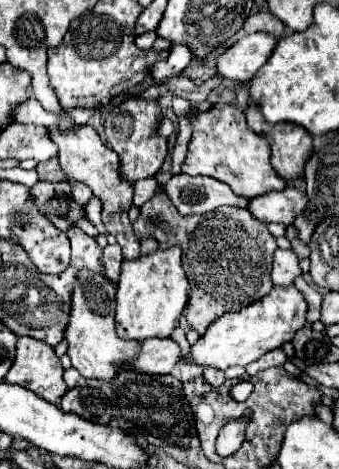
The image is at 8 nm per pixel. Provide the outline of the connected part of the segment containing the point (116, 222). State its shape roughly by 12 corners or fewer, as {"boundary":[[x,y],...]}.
{"boundary":[[51,130],[67,182],[81,180],[103,204],[101,220],[141,256],[127,210],[133,186],[97,130]]}

